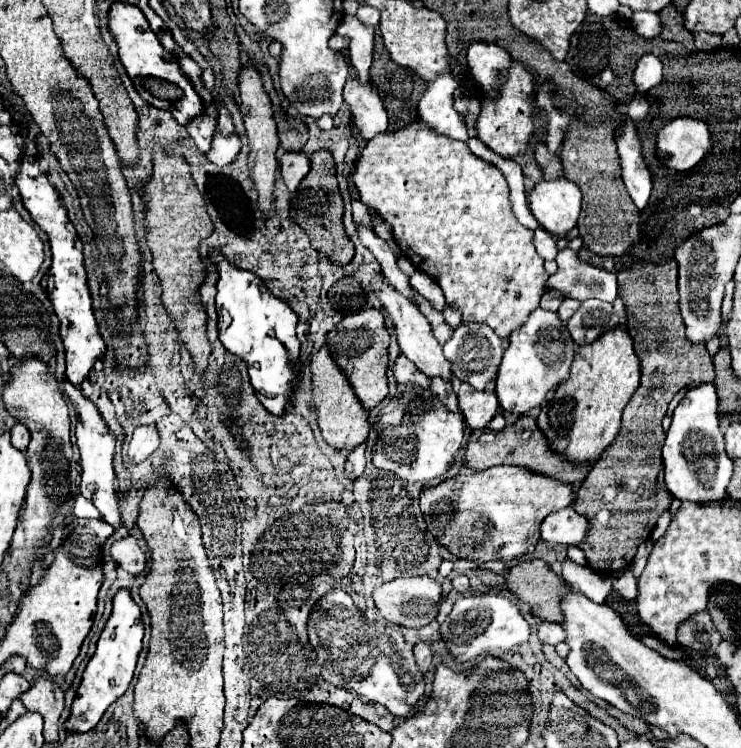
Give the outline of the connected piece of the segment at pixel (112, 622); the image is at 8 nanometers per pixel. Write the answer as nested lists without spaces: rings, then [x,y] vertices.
[[[121,589],[113,599],[113,613],[105,623],[105,629],[97,641],[97,651],[83,671],[83,681],[77,689],[77,699],[73,703],[73,717],[69,719],[73,727],[93,729],[103,717],[105,709],[127,691],[133,679],[137,657],[141,653],[141,639],[143,639],[143,623],[141,623],[139,605],[131,599],[127,589]]]

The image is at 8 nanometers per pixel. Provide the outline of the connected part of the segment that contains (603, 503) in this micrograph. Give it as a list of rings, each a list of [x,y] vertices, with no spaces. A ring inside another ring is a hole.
[[[665,259],[661,263],[653,261],[635,261],[629,269],[617,273],[619,281],[619,297],[625,301],[627,309],[627,329],[629,335],[635,339],[635,353],[641,359],[641,385],[627,403],[621,419],[621,429],[615,437],[615,441],[605,449],[605,453],[599,457],[599,461],[593,463],[587,479],[577,491],[575,499],[575,511],[589,517],[589,537],[585,539],[585,545],[579,545],[585,551],[587,565],[601,573],[601,575],[613,575],[619,569],[625,569],[631,565],[631,559],[637,553],[637,547],[651,537],[651,531],[655,529],[655,523],[661,513],[665,513],[671,507],[673,495],[665,485],[657,485],[659,471],[663,467],[661,461],[661,447],[665,441],[665,431],[661,427],[661,419],[667,413],[667,407],[671,399],[685,387],[697,385],[697,383],[713,383],[715,371],[713,371],[713,359],[707,353],[705,345],[693,345],[685,335],[685,323],[679,313],[679,291],[677,291],[677,261]],[[631,451],[639,451],[637,457],[631,459]]]

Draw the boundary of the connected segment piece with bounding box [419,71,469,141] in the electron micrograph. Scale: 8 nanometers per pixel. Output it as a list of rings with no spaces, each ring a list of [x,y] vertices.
[[[441,71],[433,83],[427,85],[419,101],[419,115],[437,133],[447,133],[453,139],[467,141],[467,127],[461,123],[457,111],[453,109],[453,91],[459,83],[453,79],[451,71]]]

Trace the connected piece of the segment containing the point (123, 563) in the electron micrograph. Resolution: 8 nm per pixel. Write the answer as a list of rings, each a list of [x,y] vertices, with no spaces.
[[[133,535],[113,543],[111,547],[111,557],[119,563],[119,567],[123,567],[125,571],[129,571],[131,575],[139,575],[143,573],[145,565],[147,565],[147,559],[145,559],[145,553],[143,549],[139,549],[137,545],[137,539]]]

